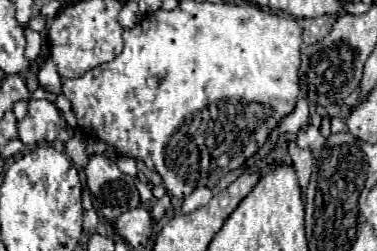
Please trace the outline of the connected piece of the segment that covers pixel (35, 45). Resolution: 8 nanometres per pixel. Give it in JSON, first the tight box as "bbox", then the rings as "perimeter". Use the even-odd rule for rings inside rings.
{"bbox":[25,26,41,60],"perimeter":[[[29,26],[25,28],[25,32],[27,32],[27,50],[25,50],[25,56],[27,56],[27,60],[35,60],[37,54],[39,54],[39,48],[41,48],[41,34],[31,30]]]}

